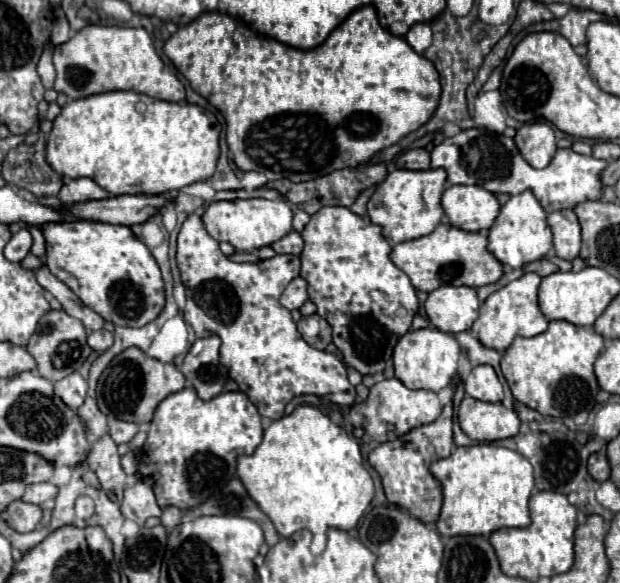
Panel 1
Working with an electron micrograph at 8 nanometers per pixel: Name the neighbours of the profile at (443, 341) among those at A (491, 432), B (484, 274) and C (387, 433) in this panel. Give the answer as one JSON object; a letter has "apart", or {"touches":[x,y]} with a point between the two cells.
{"A":"apart","B":"apart","C":{"touches":[414,388]}}

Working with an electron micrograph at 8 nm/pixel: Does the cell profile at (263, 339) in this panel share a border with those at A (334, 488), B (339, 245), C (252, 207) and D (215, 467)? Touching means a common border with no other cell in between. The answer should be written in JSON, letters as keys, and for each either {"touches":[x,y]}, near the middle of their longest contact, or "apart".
{"A":{"touches":[275,419]},"B":{"touches":[300,264]},"C":{"touches":[207,231]},"D":{"touches":[253,403]}}

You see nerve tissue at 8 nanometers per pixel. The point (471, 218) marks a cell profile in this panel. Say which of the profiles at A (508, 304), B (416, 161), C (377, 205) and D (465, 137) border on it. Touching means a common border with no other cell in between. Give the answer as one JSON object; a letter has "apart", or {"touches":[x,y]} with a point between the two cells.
{"A":"apart","B":"apart","C":{"touches":[441,202]},"D":{"touches":[474,185]}}

